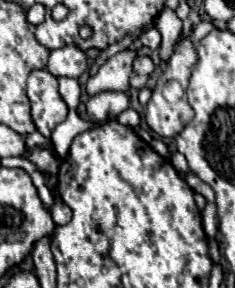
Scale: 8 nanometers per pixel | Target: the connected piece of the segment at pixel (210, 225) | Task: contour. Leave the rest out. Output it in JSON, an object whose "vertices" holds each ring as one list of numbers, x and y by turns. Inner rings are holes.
{"vertices":[[210,202,210,208,202,212,204,214,204,230,208,234,208,238,216,238,218,234,218,212,216,212,216,204]]}

